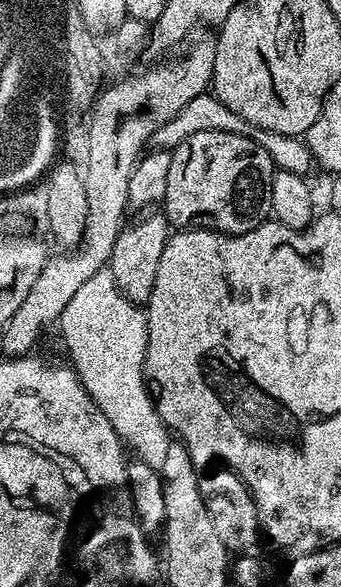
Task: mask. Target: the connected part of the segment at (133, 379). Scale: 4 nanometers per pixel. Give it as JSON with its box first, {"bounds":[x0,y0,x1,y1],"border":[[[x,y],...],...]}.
{"bounds":[60,269,171,468],"border":[[[102,269],[76,291],[75,297],[71,297],[61,314],[60,327],[65,347],[73,358],[71,366],[95,405],[99,405],[103,417],[111,421],[119,438],[137,450],[134,451],[136,458],[160,468],[163,457],[167,457],[171,432],[159,417],[145,377],[149,340],[145,311],[138,304],[127,301],[115,285],[113,274]]]}

